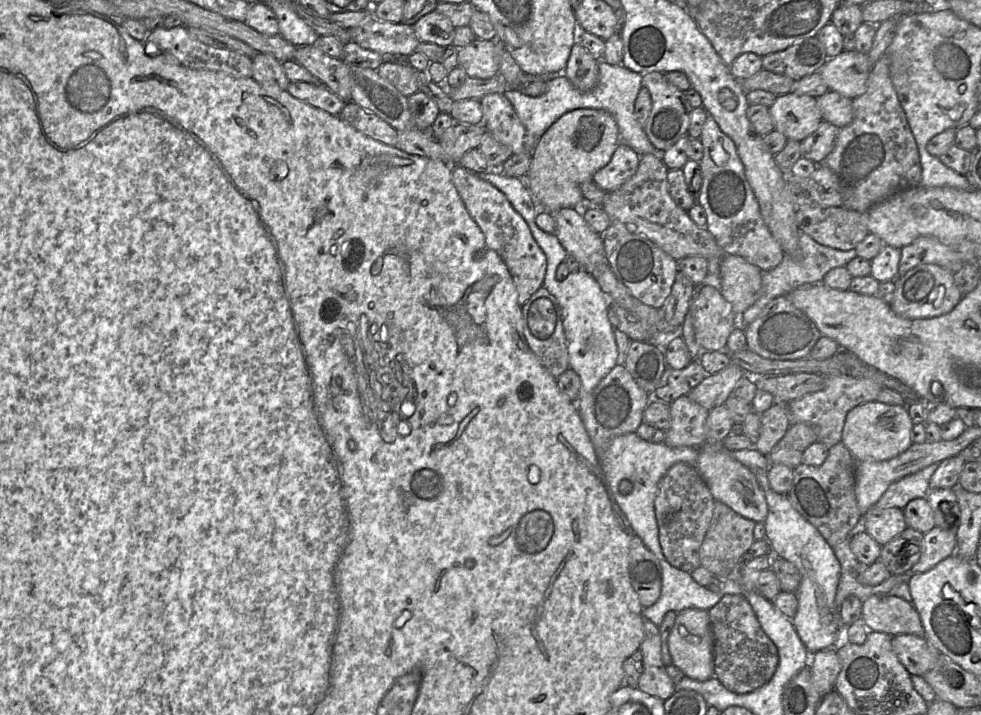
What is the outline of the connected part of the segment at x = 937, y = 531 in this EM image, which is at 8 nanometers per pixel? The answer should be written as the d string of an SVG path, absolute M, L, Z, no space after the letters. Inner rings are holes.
M936 525L923 538L923 552L912 573L927 572L956 551L956 534Z

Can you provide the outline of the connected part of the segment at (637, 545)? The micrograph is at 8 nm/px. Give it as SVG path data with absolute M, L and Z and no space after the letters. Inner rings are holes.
M633 535L630 543L629 574L641 606L655 604L661 595L662 569L659 560L637 535Z

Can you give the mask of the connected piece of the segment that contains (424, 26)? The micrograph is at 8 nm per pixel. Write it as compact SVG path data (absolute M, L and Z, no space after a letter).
M434 10L422 16L413 25L420 42L435 43L440 46L453 44L455 27L450 19Z

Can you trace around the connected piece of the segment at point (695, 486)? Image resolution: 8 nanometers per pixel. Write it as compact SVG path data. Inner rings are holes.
M687 463L674 464L660 479L654 510L659 542L665 558L672 566L688 573L701 566L699 548L711 522L714 502L698 471Z

